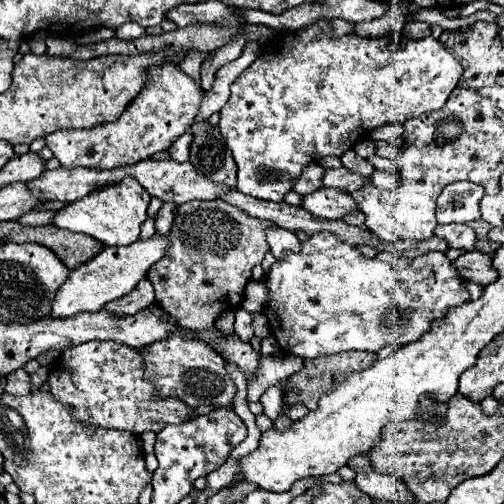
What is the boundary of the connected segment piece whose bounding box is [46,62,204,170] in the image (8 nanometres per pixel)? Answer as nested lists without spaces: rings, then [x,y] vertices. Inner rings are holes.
[[[172,62],[156,64],[156,66],[148,68],[142,90],[126,106],[126,110],[122,112],[122,116],[118,120],[100,124],[94,128],[52,132],[46,138],[46,146],[54,152],[54,156],[58,158],[58,162],[64,168],[88,166],[88,168],[108,168],[110,170],[110,168],[118,168],[118,166],[128,166],[128,164],[140,162],[144,158],[152,158],[154,154],[158,154],[162,150],[168,150],[176,142],[176,138],[180,138],[184,132],[188,132],[190,126],[194,124],[194,118],[198,114],[198,104],[202,104],[202,98],[204,98],[204,90],[198,86],[198,82],[194,78],[190,78],[188,74],[184,74],[176,64],[172,64]]]

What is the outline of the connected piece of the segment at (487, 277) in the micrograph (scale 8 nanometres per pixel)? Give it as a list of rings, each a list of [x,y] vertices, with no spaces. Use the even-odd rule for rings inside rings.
[[[478,250],[464,252],[454,260],[454,266],[458,270],[458,276],[462,280],[476,282],[480,286],[486,286],[496,280],[496,270],[492,268],[492,258],[488,254],[482,254]]]

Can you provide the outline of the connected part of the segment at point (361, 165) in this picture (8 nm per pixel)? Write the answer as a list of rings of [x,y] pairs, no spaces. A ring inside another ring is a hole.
[[[346,150],[346,152],[340,156],[340,160],[342,160],[344,168],[348,168],[350,172],[356,172],[356,174],[362,174],[362,176],[366,176],[366,178],[370,178],[372,172],[374,172],[374,166],[370,166],[368,160],[356,156],[354,150]]]

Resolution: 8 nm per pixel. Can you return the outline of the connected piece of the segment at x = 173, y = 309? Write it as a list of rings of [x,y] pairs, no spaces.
[[[192,200],[188,206],[178,206],[174,224],[170,228],[170,240],[172,246],[166,250],[164,258],[160,258],[154,266],[148,270],[148,280],[152,282],[156,290],[156,304],[166,310],[168,314],[178,318],[178,324],[182,328],[188,328],[192,332],[212,330],[214,320],[226,312],[234,310],[242,298],[244,298],[244,286],[252,278],[252,266],[260,264],[264,254],[270,250],[266,242],[266,228],[274,226],[272,222],[258,220],[248,216],[246,212],[234,208],[228,202],[222,200]]]

